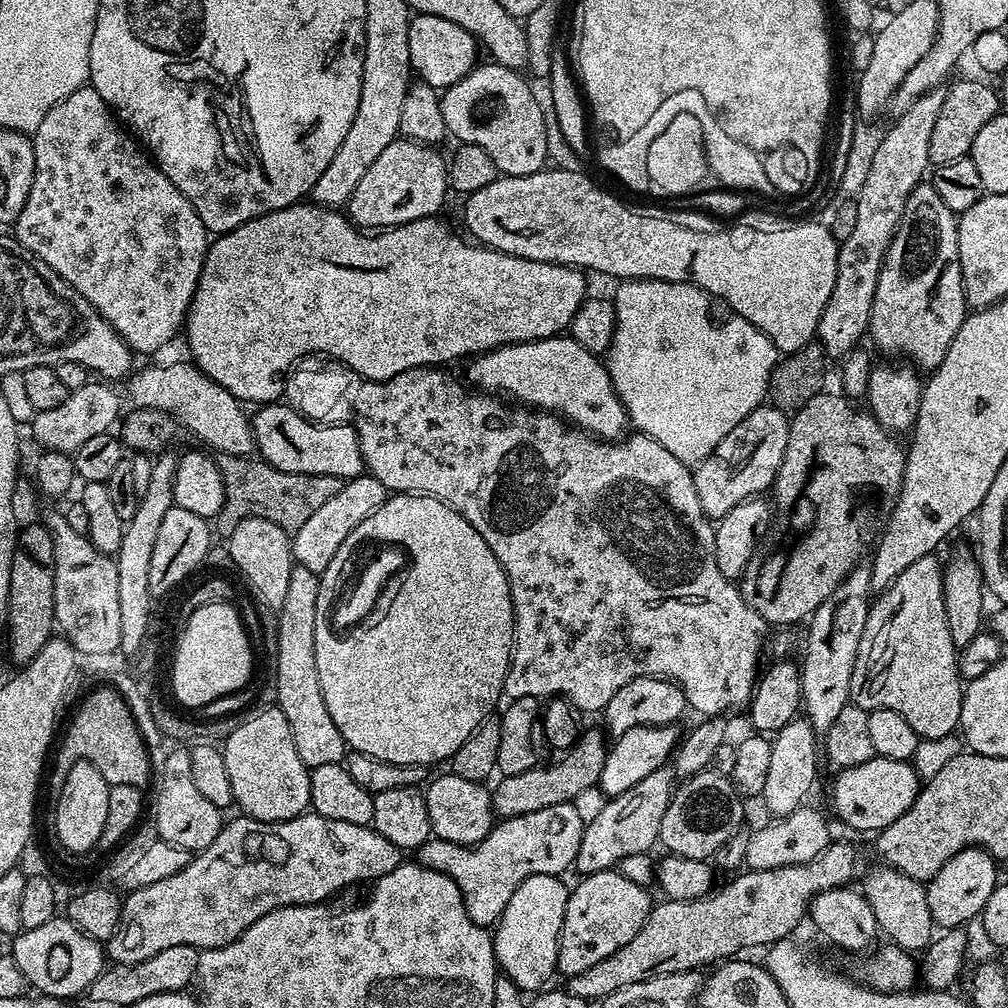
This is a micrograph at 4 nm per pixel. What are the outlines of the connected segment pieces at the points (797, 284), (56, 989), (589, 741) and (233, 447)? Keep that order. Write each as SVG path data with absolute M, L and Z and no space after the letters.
M552 167L525 176L500 174L490 186L482 186L482 190L471 193L465 199L468 201L464 204L463 231L475 243L495 252L547 264L563 264L589 273L601 272L604 276L617 276L620 282L654 279L696 284L709 297L725 300L735 315L765 332L780 354L802 350L802 346L817 339L816 327L822 310L826 310L830 302L830 290L834 290L834 278L838 274L840 244L828 224L809 218L805 224L792 222L785 231L761 234L749 230L739 232L719 219L691 210L647 216L627 208L618 197L599 188L586 173Z
M54 918L43 926L23 929L11 944L10 954L18 962L18 970L26 974L37 993L45 996L79 997L106 967L105 945L78 930L66 918Z
M581 731L573 747L559 757L561 760L556 760L553 764L545 763L545 768L537 766L522 774L497 779L496 788L491 789L493 813L500 818L534 814L534 810L546 810L546 806L572 802L582 790L599 785L602 766L606 762L609 750L606 740L604 744L605 733L600 732Z
M156 364L153 368L137 367L131 373L132 404L138 408L157 408L169 412L174 419L180 421L213 453L225 452L239 456L252 456L254 441L249 413L244 413L245 405L230 394L218 382L205 376L195 364L168 364L163 368Z

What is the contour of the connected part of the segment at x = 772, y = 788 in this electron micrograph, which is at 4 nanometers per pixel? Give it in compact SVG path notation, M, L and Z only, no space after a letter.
M797 718L782 726L780 732L771 737L770 771L766 774L766 786L762 801L773 813L773 817L794 814L807 800L816 784L816 767L822 764L822 752L818 747L817 732L806 718Z

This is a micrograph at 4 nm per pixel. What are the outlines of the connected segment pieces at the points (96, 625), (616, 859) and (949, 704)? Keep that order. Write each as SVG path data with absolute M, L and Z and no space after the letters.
M46 506L39 519L47 525L54 538L54 612L57 629L71 642L76 652L83 657L88 654L108 654L120 649L120 613L119 613L119 579L115 559L109 554L97 550L91 540L78 531L71 529L70 522L61 507Z
M665 766L642 778L638 786L630 786L630 790L605 799L598 818L585 823L582 842L576 855L575 871L580 871L584 876L606 872L619 866L622 858L630 858L630 854L651 853L652 847L657 847L662 818L672 801L672 780L674 781L673 769Z
M935 555L918 558L871 601L849 686L851 703L868 712L898 710L921 740L946 738L959 729L965 690L960 679L958 649L950 638L950 626L946 626L944 570L936 559Z

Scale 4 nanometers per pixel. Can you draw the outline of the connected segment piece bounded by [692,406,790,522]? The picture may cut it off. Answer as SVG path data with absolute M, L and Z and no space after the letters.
M758 407L750 414L746 414L746 418L742 418L742 422L738 422L738 426L734 426L734 430L730 430L730 434L722 438L722 442L718 442L715 450L702 463L695 465L692 473L694 488L698 490L698 500L702 502L702 510L708 515L709 520L718 522L726 514L730 514L730 510L734 510L734 506L738 506L743 500L763 493L760 492L763 488L764 491L771 489L773 482L776 481L778 470L782 466L782 458L788 441L789 423L789 417L779 412L777 408Z

